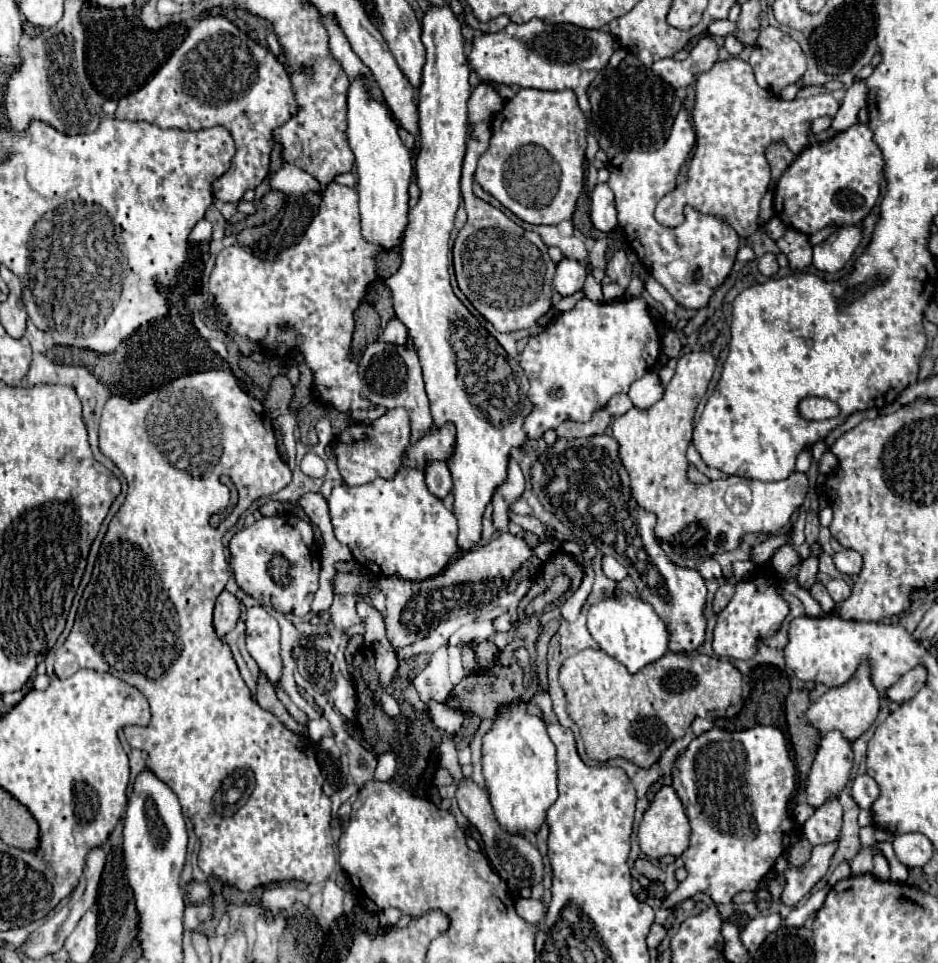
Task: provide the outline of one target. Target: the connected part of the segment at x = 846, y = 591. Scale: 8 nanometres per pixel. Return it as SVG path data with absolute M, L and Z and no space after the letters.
M831 579L825 587L827 587L827 591L829 591L829 595L831 595L831 599L833 599L835 603L845 601L845 599L851 595L851 587L849 587L849 583L843 581L843 579Z

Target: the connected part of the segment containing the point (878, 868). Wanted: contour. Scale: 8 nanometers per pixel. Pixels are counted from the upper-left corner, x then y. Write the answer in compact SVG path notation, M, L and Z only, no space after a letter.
M877 849L875 857L873 857L873 875L883 879L883 881L889 881L889 863L885 859L885 855Z

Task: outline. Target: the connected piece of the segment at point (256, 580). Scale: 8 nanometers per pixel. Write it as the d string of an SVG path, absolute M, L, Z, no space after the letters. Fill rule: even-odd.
M277 515L277 517L261 517L251 527L245 527L233 535L229 541L231 551L231 571L237 579L237 585L251 597L255 597L261 605L277 609L281 613L307 615L311 611L313 595L319 587L319 553L307 551L307 523L295 515ZM273 555L283 555L289 561L289 585L279 585L267 573L267 561Z

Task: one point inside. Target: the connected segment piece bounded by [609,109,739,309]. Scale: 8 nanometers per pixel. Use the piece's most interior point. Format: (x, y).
(691, 260)

